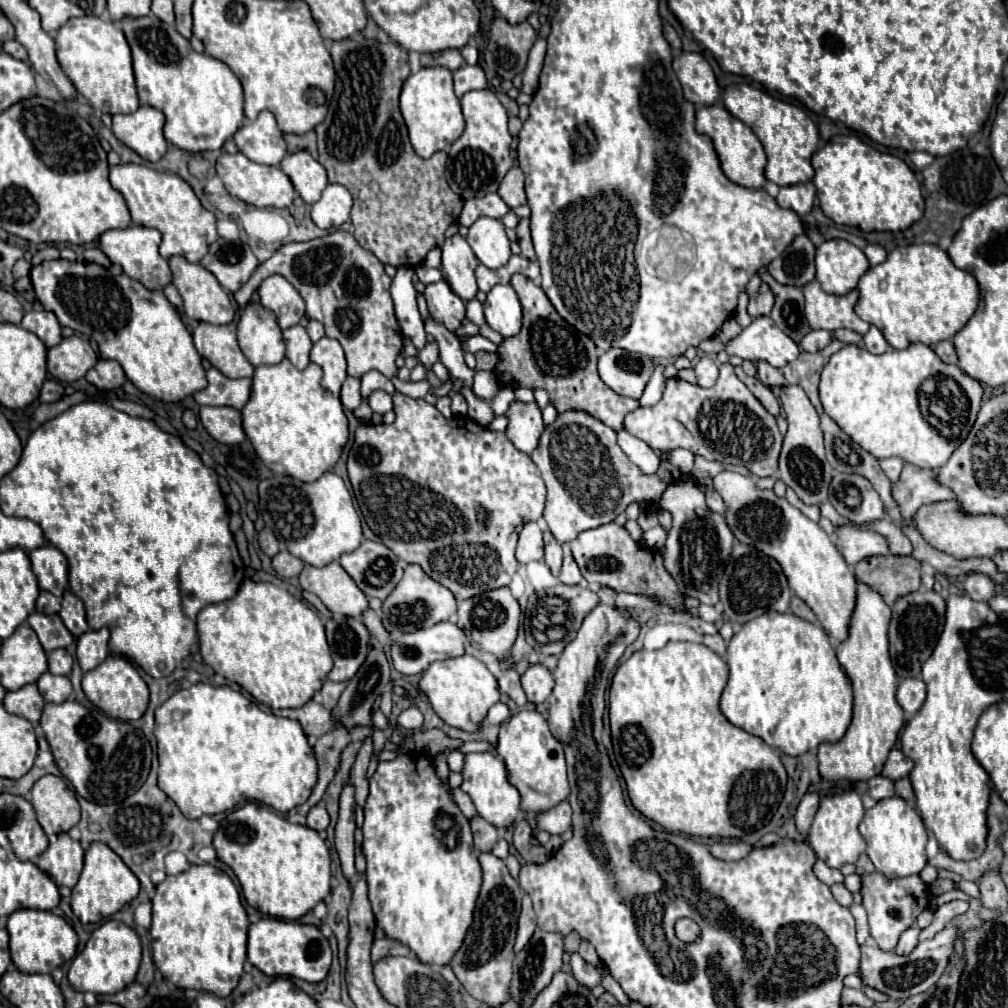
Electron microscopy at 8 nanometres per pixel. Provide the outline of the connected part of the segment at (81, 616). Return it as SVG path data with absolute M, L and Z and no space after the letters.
M65 590L63 594L63 608L59 612L63 624L67 626L67 630L77 638L81 636L83 632L89 630L87 622L85 622L85 608L83 608L83 602L69 590Z

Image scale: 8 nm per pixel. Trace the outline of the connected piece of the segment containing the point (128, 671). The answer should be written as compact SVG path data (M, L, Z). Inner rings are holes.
M107 656L105 662L101 662L97 668L85 672L83 692L97 708L101 708L107 716L117 720L137 720L145 714L149 704L147 684L139 676L139 672L131 666L131 662L121 656Z

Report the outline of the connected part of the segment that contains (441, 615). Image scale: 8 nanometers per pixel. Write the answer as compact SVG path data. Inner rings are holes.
M407 564L401 582L387 596L381 610L383 610L381 620L383 620L383 626L387 628L387 632L399 634L399 632L427 628L437 622L443 622L443 620L451 620L457 612L457 602L455 602L455 596L451 594L451 590L447 590L445 586L439 586L439 582L427 578L427 574L423 574L423 570L419 570L419 566Z

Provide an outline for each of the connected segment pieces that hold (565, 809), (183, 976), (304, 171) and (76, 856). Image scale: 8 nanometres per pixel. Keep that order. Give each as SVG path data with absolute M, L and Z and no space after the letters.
M563 800L549 810L537 812L535 820L539 830L545 830L549 834L563 834L571 828L571 806L567 800Z
M211 864L189 866L185 872L167 876L157 884L153 896L153 924L149 928L153 940L153 962L161 974L179 988L207 990L221 998L229 996L243 974L243 962L247 958L247 928L247 912L241 906L233 880Z
M305 150L287 154L281 162L281 170L291 178L295 190L307 204L317 202L329 184L325 168Z
M59 834L41 854L37 866L47 876L53 876L57 886L73 888L83 870L83 848L77 840L71 840L69 834Z

